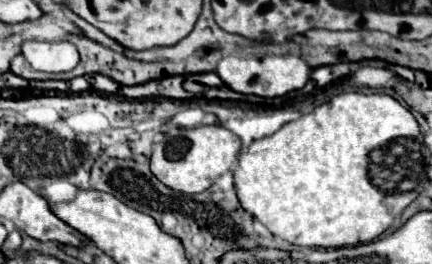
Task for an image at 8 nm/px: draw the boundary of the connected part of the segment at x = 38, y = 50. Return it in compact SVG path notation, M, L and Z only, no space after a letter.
M23 42L25 60L41 72L71 72L79 64L79 52L71 42Z

